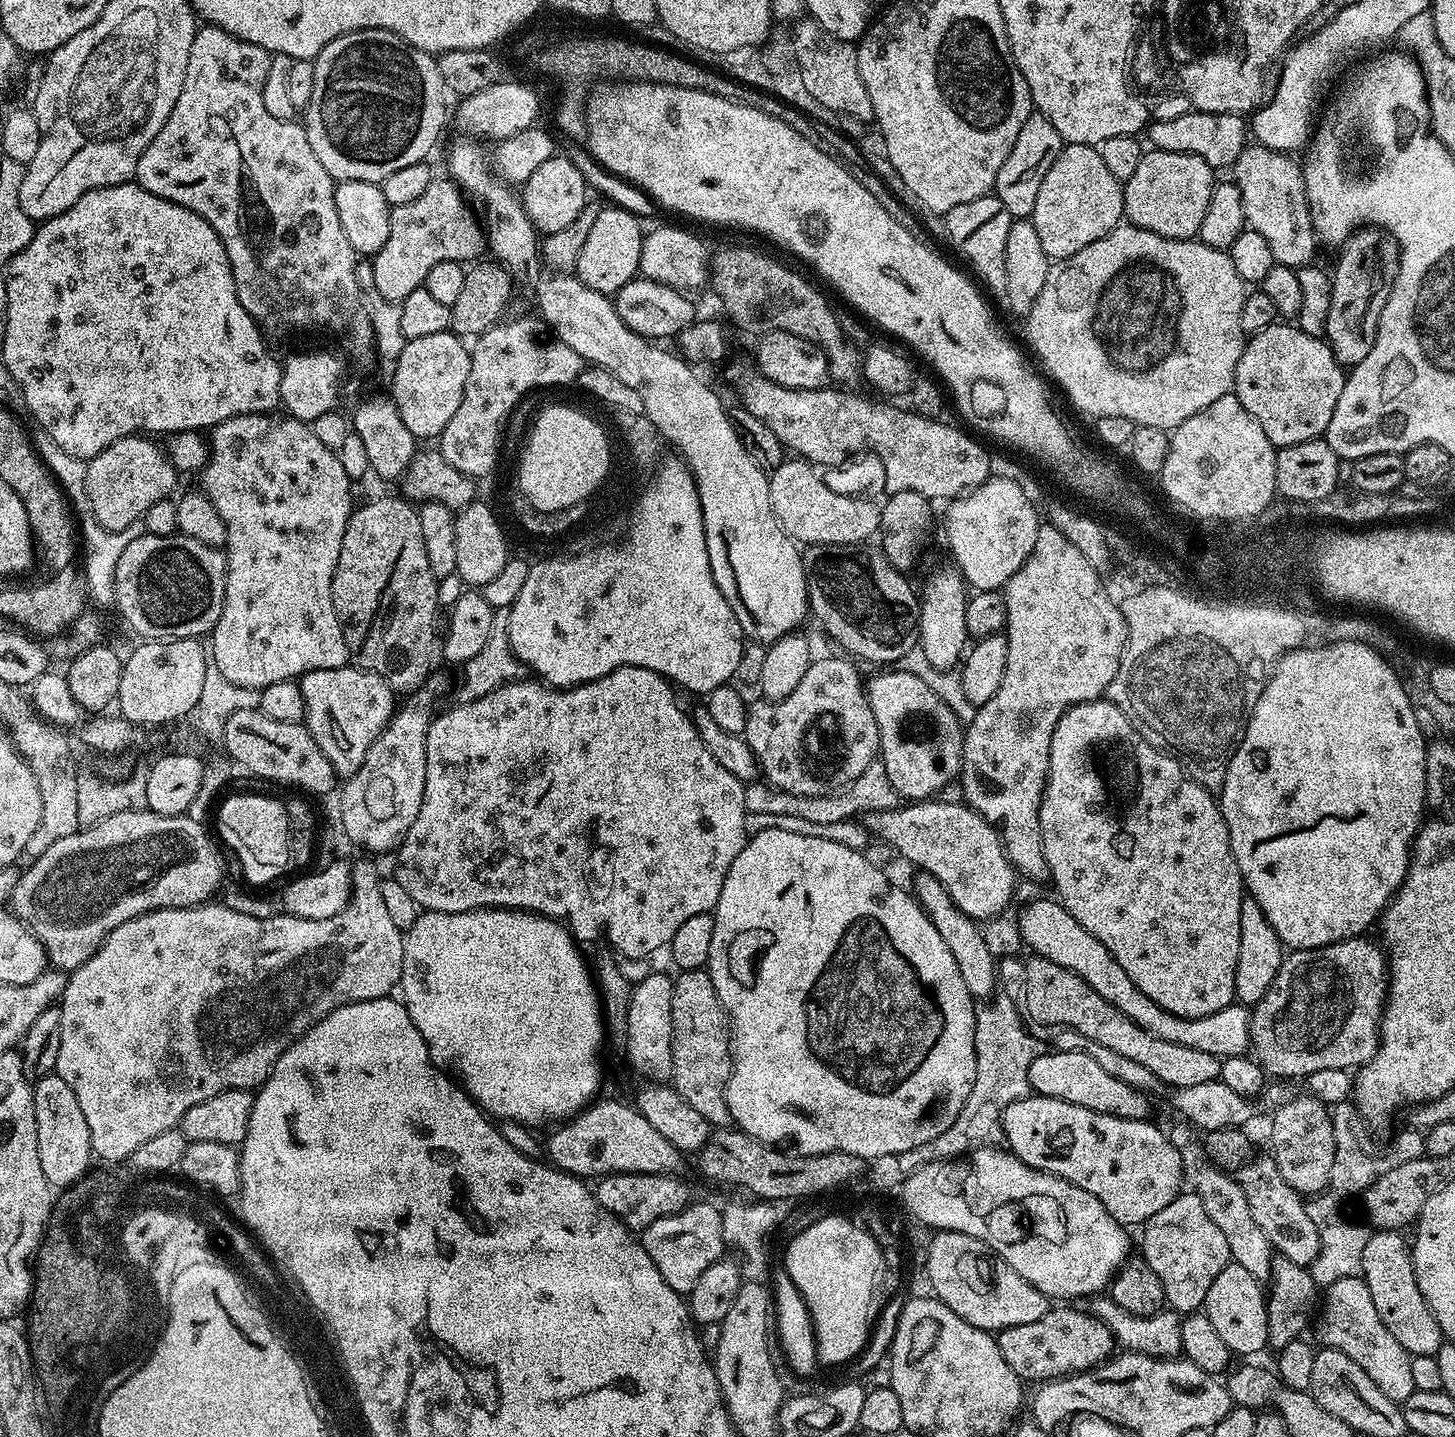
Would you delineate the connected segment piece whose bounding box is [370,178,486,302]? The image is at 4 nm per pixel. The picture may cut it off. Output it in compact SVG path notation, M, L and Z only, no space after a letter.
M432 179L430 186L426 186L426 191L418 198L414 198L414 202L406 202L402 206L393 208L390 214L390 238L386 238L386 246L378 250L370 260L374 270L374 286L378 286L378 294L382 294L385 300L397 302L404 300L406 294L410 294L415 288L423 285L426 274L430 274L431 268L438 262L450 262L451 260L472 262L479 257L476 255L480 251L482 253L485 251L486 232L477 213L476 216L472 213L473 205L451 179L443 179Z

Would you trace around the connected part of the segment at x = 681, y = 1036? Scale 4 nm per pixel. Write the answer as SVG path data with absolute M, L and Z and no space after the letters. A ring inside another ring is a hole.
M695 968L689 972L681 971L672 982L672 997L670 998L670 1018L672 1019L672 1074L671 1087L677 1094L686 1098L702 1118L706 1118L713 1126L728 1126L732 1124L732 1115L724 1097L724 1088L732 1076L732 1029L728 1014L725 1012L718 994L714 990L714 982L704 968Z

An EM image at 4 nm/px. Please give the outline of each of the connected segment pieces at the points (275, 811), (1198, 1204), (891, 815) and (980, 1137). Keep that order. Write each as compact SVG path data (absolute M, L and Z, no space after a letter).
M231 794L225 795L224 801L219 801L218 807L214 812L214 820L216 816L215 831L220 831L219 839L229 844L234 851L240 855L240 860L246 867L256 867L260 872L280 872L287 864L290 864L290 857L288 854L288 819L286 818L286 810L284 809L285 801L275 800L272 794L267 796L259 796L258 794L242 794L241 796L234 796Z
M1191 1190L1181 1191L1180 1195L1174 1198L1174 1202L1170 1202L1170 1206L1158 1210L1158 1214L1154 1214L1142 1225L1141 1232L1144 1233L1140 1236L1139 1255L1148 1263L1150 1270L1154 1270L1158 1278L1162 1278L1167 1307L1181 1314L1201 1311L1214 1278L1218 1278L1218 1274L1222 1274L1224 1267L1232 1260L1230 1246L1226 1246L1226 1237L1218 1231L1214 1222L1210 1222L1210 1214L1206 1214L1202 1198L1198 1198Z
M941 798L917 800L892 807L888 811L871 813L867 820L869 830L874 835L881 836L898 855L905 856L912 864L917 864L915 867L919 871L928 872L938 878L938 882L946 886L950 898L954 898L958 908L971 920L987 922L1007 913L1008 903L1016 892L1018 873L1008 861L999 832L967 804L946 802Z
M1003 994L997 995L992 1002L989 1008L980 1006L976 1010L974 1086L952 1125L941 1130L938 1138L934 1138L929 1144L923 1144L918 1151L907 1153L906 1160L909 1160L912 1166L919 1165L921 1161L960 1158L974 1148L991 1145L992 1135L1001 1131L1006 1106L1010 1106L1010 1102L1026 1098L1032 1092L1028 1075L1030 1062L1034 1062L1038 1055L1036 1040L1024 1029L1024 1024L1020 1021L1021 1009L1017 1004L1010 1002L1010 998Z

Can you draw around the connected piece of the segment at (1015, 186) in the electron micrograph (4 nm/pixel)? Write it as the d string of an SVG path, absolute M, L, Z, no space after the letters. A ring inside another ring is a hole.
M1038 111L1022 122L1022 130L1018 130L1018 138L1014 142L1014 150L1006 154L1006 162L1002 162L1002 170L998 170L994 194L1002 202L1002 206L1013 218L1031 217L1034 202L1038 199L1038 189L1042 187L1042 178L1046 178L1046 170L1054 166L1058 154L1064 149L1064 139L1054 130L1048 117Z

